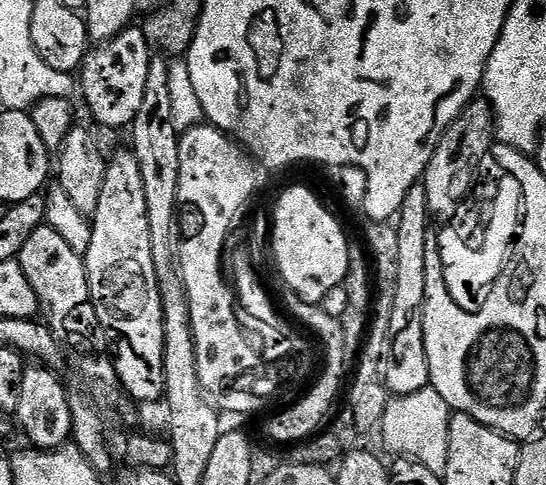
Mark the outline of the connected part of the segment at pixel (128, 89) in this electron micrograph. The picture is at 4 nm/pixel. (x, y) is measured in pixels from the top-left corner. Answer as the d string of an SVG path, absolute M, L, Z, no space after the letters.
M140 27L123 29L117 37L89 52L82 66L82 93L84 89L88 109L98 124L105 125L108 129L124 130L132 126L142 107L146 79L150 76L153 60L154 50Z

